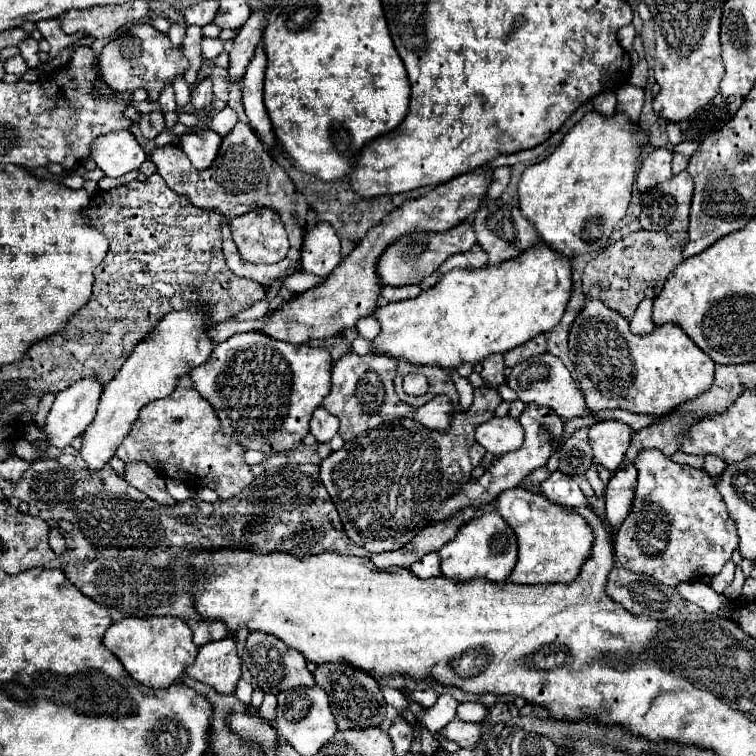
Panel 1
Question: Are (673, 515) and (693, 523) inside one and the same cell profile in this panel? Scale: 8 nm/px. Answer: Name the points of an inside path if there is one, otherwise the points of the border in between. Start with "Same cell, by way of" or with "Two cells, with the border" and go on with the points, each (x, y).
Same cell, by way of (684, 521)

